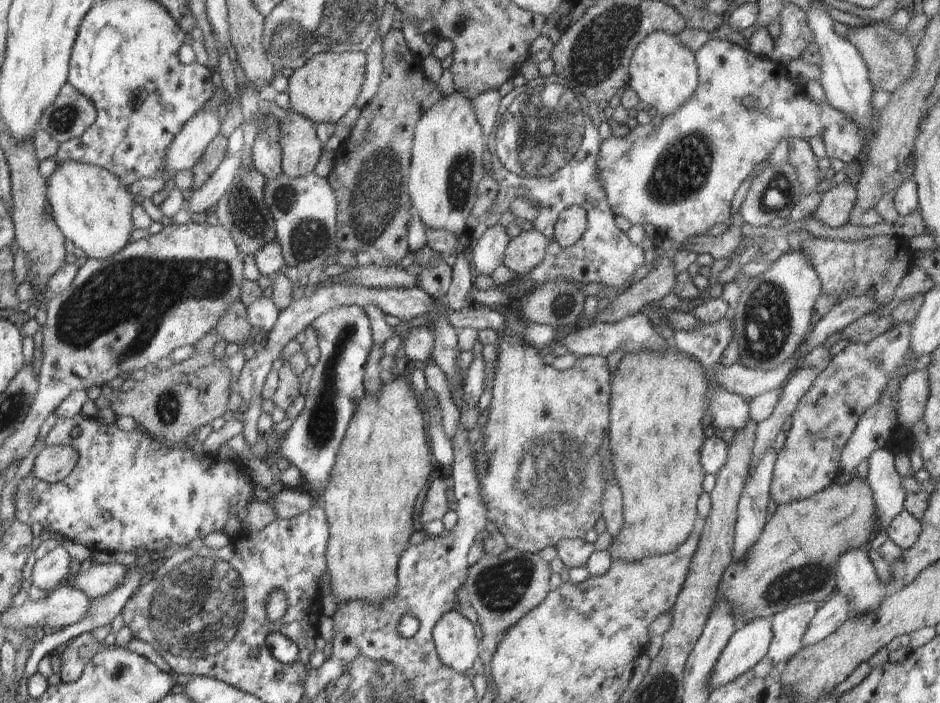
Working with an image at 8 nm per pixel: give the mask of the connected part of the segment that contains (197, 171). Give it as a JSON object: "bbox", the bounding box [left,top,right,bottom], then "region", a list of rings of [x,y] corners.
{"bbox":[191,134,227,191],"region":[[[218,134],[198,160],[198,163],[191,169],[193,186],[191,191],[199,190],[223,162],[227,150],[227,138]]]}

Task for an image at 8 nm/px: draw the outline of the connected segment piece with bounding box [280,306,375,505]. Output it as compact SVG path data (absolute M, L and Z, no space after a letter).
M348 306L330 310L310 325L318 337L320 358L307 383L304 410L288 422L280 452L283 458L299 469L305 482L304 488L316 504L321 505L350 420L366 394L363 386L365 365L375 343L370 320L362 307Z

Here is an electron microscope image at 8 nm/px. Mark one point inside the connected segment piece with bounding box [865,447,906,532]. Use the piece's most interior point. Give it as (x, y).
(884, 481)

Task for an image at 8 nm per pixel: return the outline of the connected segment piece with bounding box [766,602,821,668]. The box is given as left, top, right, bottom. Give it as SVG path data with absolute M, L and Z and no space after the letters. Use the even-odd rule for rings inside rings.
M816 602L794 604L770 618L772 642L766 656L770 663L782 668L802 649L802 636L806 634L820 605Z

